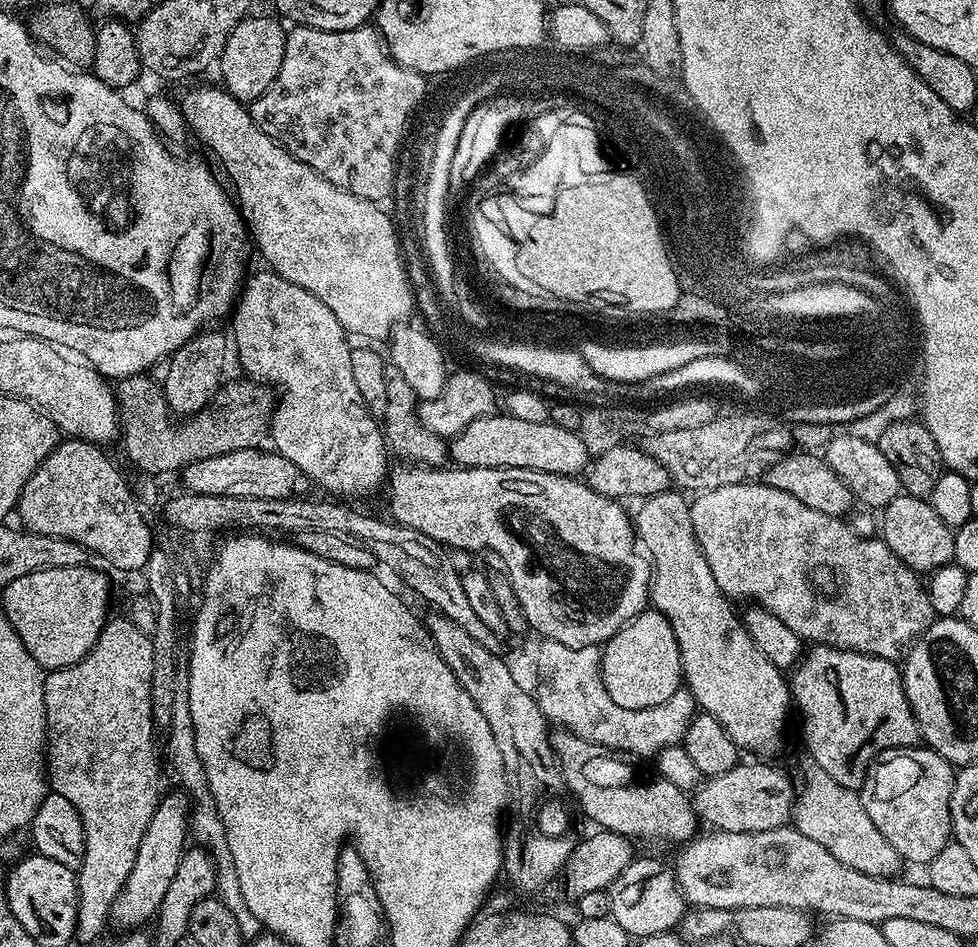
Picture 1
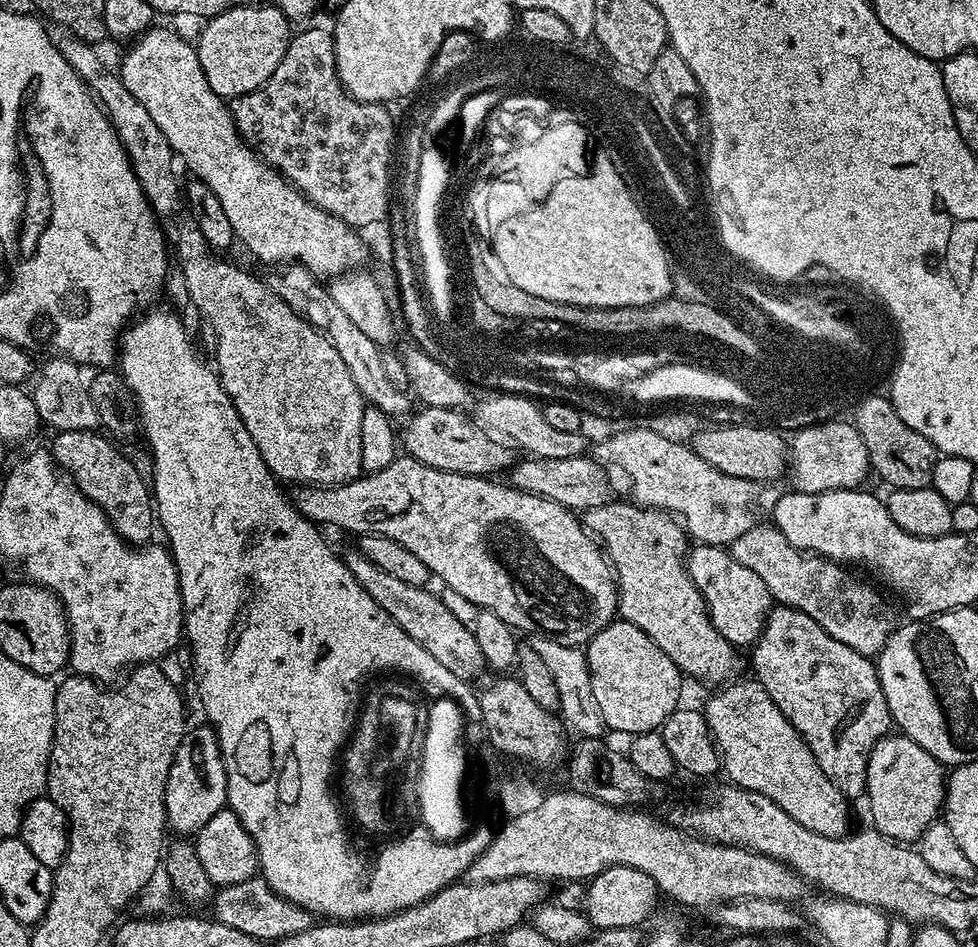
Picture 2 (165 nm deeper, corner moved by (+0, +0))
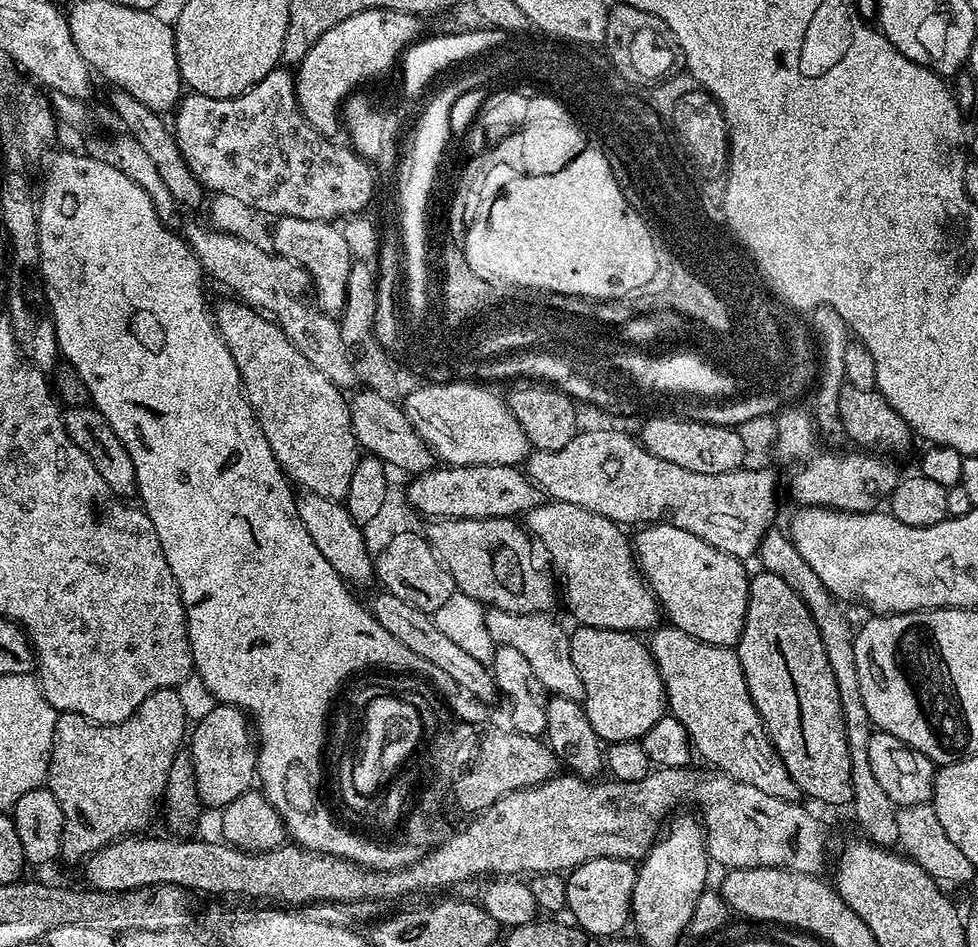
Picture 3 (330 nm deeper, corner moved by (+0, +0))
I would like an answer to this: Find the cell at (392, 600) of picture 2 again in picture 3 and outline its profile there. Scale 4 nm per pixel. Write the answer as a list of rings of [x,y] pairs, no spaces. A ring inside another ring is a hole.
[[[301,491],[296,496],[296,513],[298,518],[302,518],[302,526],[306,526],[310,539],[314,546],[318,546],[322,558],[326,558],[326,562],[334,566],[343,580],[352,586],[368,584],[374,580],[374,556],[367,550],[361,525],[352,519],[341,501],[327,500],[322,498],[322,494]]]

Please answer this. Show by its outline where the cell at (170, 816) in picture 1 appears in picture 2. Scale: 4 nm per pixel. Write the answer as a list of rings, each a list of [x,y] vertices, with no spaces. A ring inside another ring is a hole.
[[[211,726],[204,728],[189,727],[185,731],[182,742],[174,754],[174,762],[170,762],[170,774],[166,778],[166,790],[164,791],[164,813],[168,819],[167,827],[172,828],[181,837],[188,838],[199,832],[214,814],[218,814],[228,803],[228,783],[226,782],[226,766],[220,753],[220,743],[216,737],[216,731]]]

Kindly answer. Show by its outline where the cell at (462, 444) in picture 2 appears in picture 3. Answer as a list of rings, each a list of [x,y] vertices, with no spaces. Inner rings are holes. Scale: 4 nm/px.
[[[369,390],[359,391],[351,393],[353,396],[348,400],[348,409],[356,442],[361,449],[367,455],[376,456],[383,462],[394,462],[400,469],[405,469],[411,474],[429,472],[434,466],[432,451],[410,426],[403,407]]]

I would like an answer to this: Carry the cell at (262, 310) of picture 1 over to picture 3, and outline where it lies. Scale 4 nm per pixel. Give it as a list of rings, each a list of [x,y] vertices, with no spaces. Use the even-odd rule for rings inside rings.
[[[232,300],[226,301],[220,309],[215,309],[216,329],[223,336],[238,366],[240,380],[244,384],[244,395],[248,397],[248,405],[256,415],[262,434],[266,434],[266,442],[270,442],[270,450],[274,450],[274,458],[293,485],[301,484],[299,487],[303,491],[322,494],[322,498],[327,500],[343,501],[350,487],[354,468],[362,457],[362,449],[357,444],[352,429],[345,393],[337,384],[330,382],[330,378],[326,378],[322,370],[314,370],[314,366],[310,366],[310,362],[302,358],[302,354],[290,342],[290,338],[286,338],[275,319],[247,303]]]

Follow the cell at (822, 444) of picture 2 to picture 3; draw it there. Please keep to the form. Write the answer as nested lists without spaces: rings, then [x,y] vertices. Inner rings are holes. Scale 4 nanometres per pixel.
[[[596,428],[593,432],[577,431],[574,438],[570,438],[570,442],[566,442],[566,446],[562,446],[562,450],[554,450],[553,452],[533,451],[526,461],[526,471],[531,480],[540,487],[545,497],[561,500],[562,502],[570,502],[582,506],[586,510],[590,510],[594,514],[602,514],[606,518],[615,520],[621,526],[629,526],[628,524],[636,524],[635,526],[647,526],[650,524],[673,524],[682,530],[690,530],[698,538],[702,538],[706,542],[710,542],[710,546],[714,546],[718,550],[722,550],[731,556],[737,556],[739,560],[747,561],[748,556],[755,557],[759,550],[760,542],[766,534],[768,528],[773,527],[776,516],[776,476],[771,472],[771,467],[762,469],[746,469],[743,466],[735,468],[732,472],[719,472],[718,474],[698,474],[694,470],[686,470],[682,466],[674,466],[674,462],[666,462],[662,458],[658,458],[654,454],[650,454],[640,443],[635,435],[627,436],[624,432],[615,432],[612,428]]]

